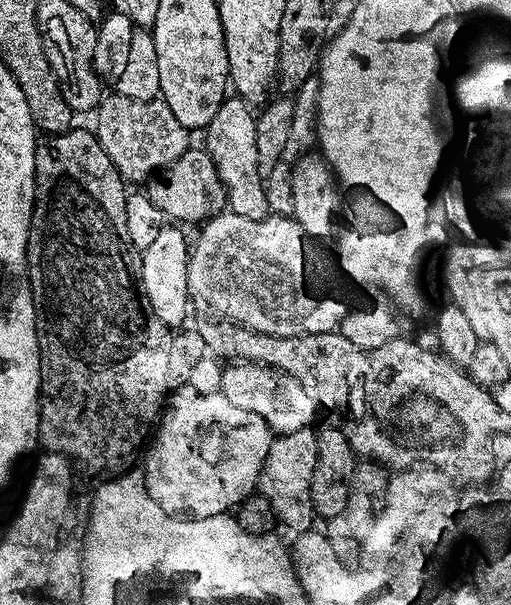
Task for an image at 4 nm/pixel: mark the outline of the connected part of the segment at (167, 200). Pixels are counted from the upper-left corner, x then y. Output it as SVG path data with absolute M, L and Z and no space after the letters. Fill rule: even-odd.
M204 149L187 150L172 163L170 170L164 176L166 176L165 179L153 178L147 184L149 187L146 188L146 194L148 200L158 205L158 209L164 212L169 220L179 221L181 224L196 222L199 224L217 214L225 206L223 181L219 179L214 161ZM176 219L181 219L181 221Z

